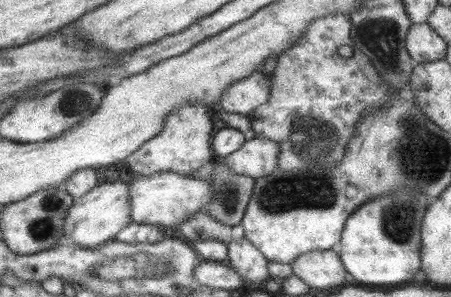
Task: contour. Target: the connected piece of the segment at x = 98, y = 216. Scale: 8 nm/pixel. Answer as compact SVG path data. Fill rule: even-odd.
M121 179L100 184L85 197L76 198L65 221L65 240L85 247L101 247L117 240L119 233L132 222L131 187Z

